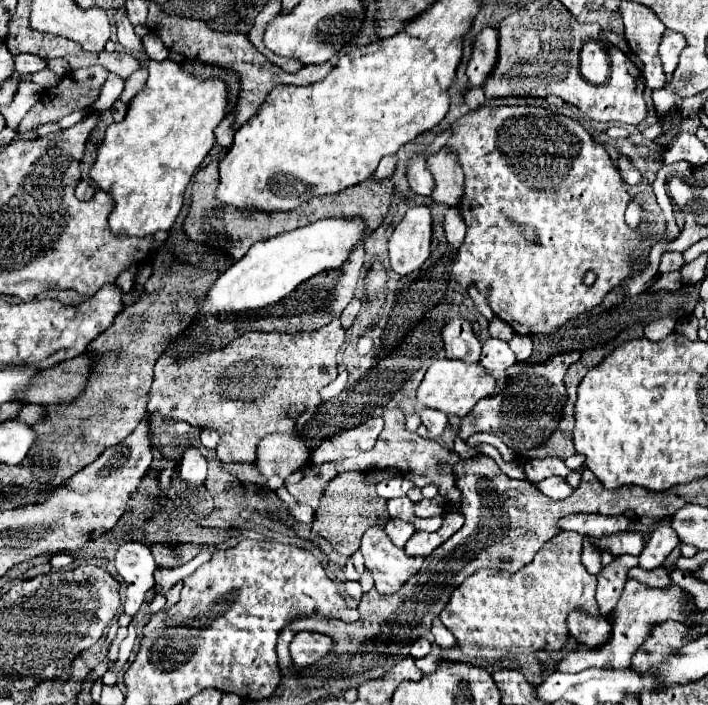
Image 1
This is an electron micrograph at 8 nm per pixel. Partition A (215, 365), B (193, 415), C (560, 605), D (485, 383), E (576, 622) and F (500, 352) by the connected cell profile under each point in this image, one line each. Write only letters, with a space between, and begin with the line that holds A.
A B
C
D
E
F

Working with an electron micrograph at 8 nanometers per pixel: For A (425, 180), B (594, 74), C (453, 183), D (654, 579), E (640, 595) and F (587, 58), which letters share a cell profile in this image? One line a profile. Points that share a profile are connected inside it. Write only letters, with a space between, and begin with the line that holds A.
A
B F
C
D
E

